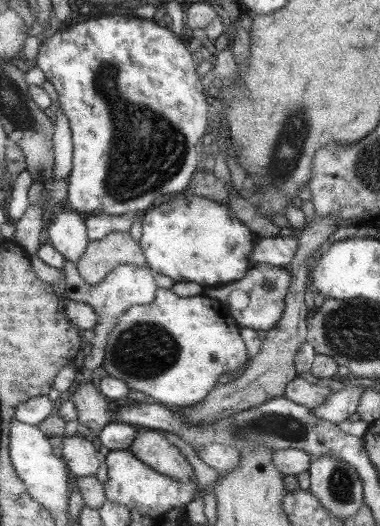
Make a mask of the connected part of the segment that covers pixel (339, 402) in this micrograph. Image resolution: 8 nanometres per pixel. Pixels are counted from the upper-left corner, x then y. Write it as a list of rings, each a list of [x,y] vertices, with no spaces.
[[[349,379],[348,386],[340,391],[329,393],[329,396],[319,406],[309,408],[309,414],[337,425],[356,412],[359,398],[364,389],[363,383]]]

